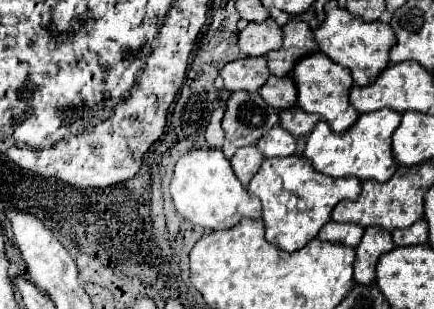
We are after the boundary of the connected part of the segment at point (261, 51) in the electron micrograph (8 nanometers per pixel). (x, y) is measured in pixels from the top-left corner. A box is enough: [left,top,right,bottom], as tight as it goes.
[238,18,282,56]

